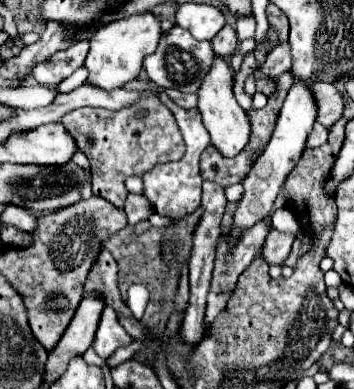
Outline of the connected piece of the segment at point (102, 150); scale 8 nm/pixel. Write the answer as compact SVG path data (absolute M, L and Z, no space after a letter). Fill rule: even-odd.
M151 92L143 94L135 104L131 104L131 106L119 110L119 112L109 112L105 108L71 110L61 118L61 124L67 128L67 132L71 132L79 150L91 160L93 192L97 196L109 200L117 208L123 208L123 202L125 202L125 196L127 196L125 180L129 176L143 176L143 172L151 170L155 164L173 162L173 160L179 160L183 156L183 136L181 136L179 128L175 128L175 118L171 116L171 110L165 104L161 104L159 96L151 94ZM139 110L145 110L145 116L139 116Z

